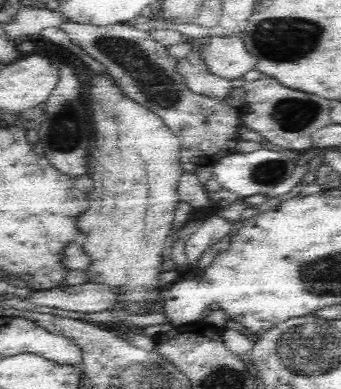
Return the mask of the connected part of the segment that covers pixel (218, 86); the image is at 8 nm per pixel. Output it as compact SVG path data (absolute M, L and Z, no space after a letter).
M191 47L190 54L177 62L177 70L182 75L186 86L196 94L220 100L224 103L232 89L228 79L214 75L201 58L201 53L195 47Z

